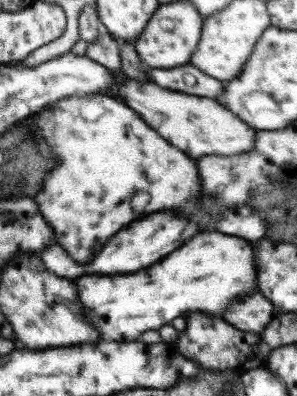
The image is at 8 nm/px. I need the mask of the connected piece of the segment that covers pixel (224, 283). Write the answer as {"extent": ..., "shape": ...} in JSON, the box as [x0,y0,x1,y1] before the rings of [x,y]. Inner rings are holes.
{"extent":[77,231,257,341],"shape":[[[199,231],[185,240],[173,255],[161,258],[161,263],[137,275],[123,277],[85,277],[77,279],[81,287],[81,299],[93,315],[93,323],[101,327],[101,334],[113,341],[137,339],[145,331],[157,331],[161,325],[170,324],[175,317],[189,311],[201,311],[205,315],[221,315],[229,303],[251,295],[257,289],[257,268],[253,242],[217,231]]]}

